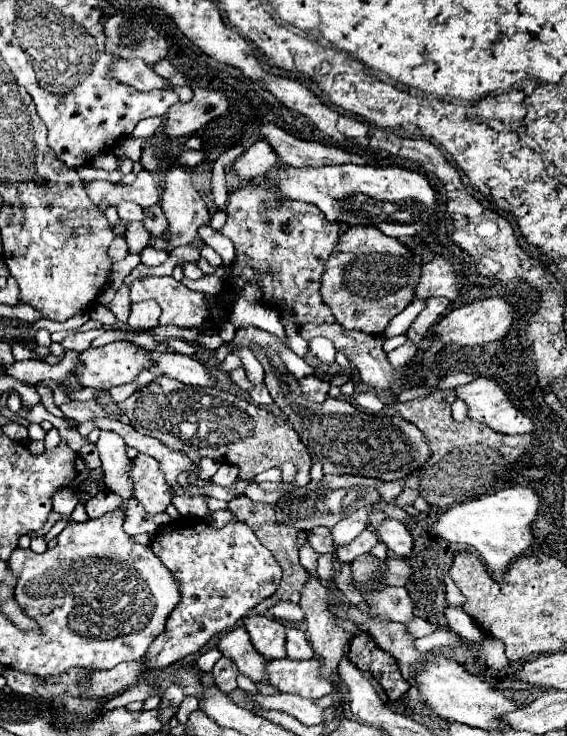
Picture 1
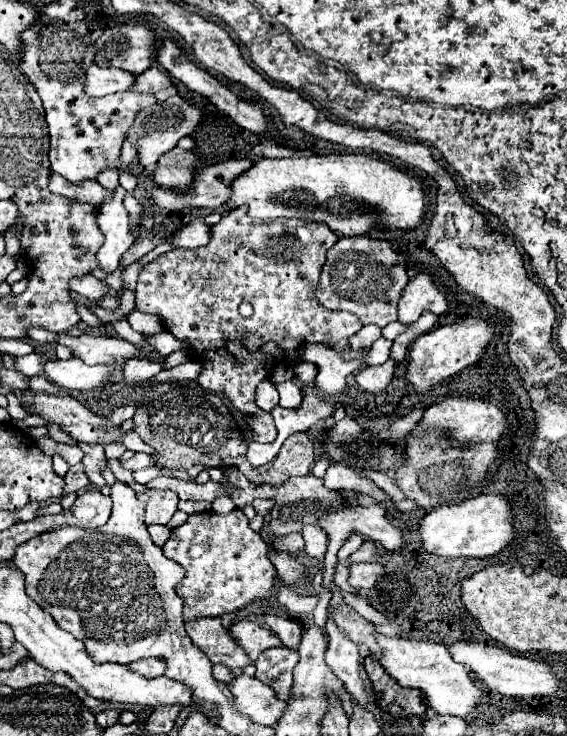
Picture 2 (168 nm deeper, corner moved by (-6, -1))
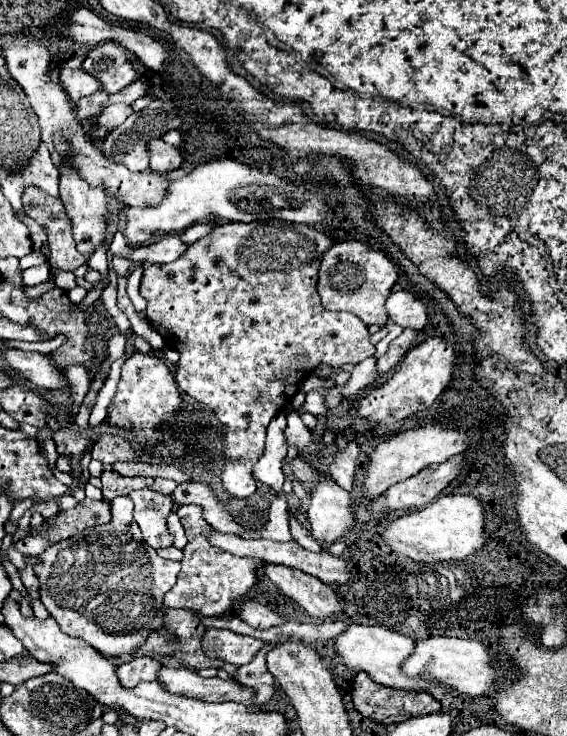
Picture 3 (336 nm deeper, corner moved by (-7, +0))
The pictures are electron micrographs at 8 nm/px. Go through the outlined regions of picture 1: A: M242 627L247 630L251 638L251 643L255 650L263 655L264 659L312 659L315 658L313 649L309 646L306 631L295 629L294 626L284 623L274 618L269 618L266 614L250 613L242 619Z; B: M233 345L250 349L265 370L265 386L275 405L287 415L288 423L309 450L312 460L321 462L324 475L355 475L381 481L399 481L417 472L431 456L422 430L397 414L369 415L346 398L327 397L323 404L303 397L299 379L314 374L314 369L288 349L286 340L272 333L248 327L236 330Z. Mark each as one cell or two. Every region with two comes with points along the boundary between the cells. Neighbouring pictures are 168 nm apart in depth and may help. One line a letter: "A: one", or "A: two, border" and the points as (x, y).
A: two, border (285, 623), (283, 626), (285, 635), (284, 649), (287, 656)
B: two, border (287, 348), (285, 347), (279, 352), (280, 360), (286, 371), (298, 380)

